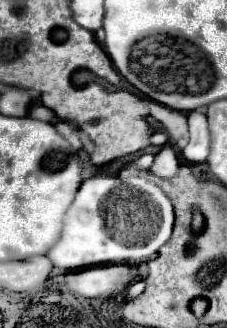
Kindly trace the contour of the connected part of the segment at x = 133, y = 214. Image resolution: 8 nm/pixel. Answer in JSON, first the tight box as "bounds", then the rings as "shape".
{"bounds":[47,174,173,270],"shape":[[[97,174],[89,180],[85,180],[69,206],[63,222],[63,232],[59,242],[47,252],[47,258],[57,268],[65,270],[77,270],[87,266],[99,266],[99,264],[129,264],[137,266],[141,262],[149,262],[157,256],[157,250],[171,238],[173,230],[173,206],[171,200],[163,194],[163,190],[145,178],[131,176],[127,180],[121,180],[119,176],[103,176]]]}

